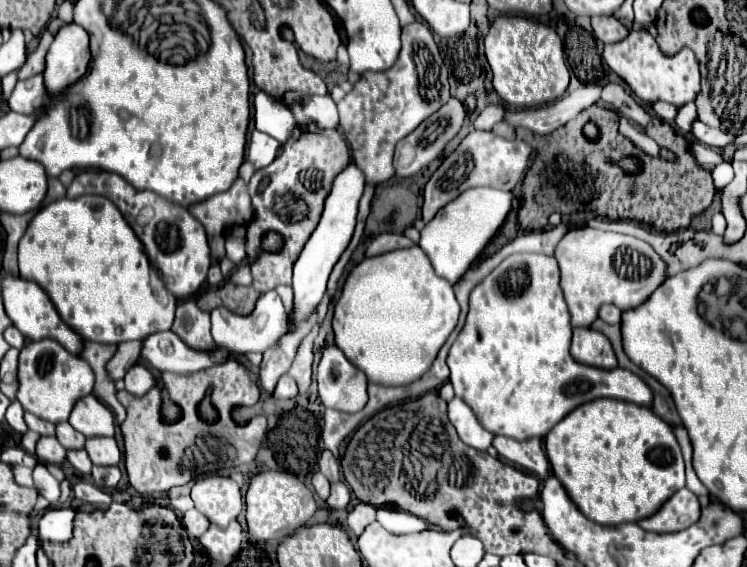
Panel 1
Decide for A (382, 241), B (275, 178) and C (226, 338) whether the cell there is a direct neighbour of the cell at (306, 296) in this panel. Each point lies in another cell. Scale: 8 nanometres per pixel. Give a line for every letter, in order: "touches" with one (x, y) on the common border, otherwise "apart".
A: apart
B: touches (318, 221)
C: touches (287, 322)

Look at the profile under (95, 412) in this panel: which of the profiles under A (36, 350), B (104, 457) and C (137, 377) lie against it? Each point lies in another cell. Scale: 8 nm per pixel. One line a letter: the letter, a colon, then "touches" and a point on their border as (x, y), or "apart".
A: touches (75, 405)
B: touches (100, 436)
C: apart

